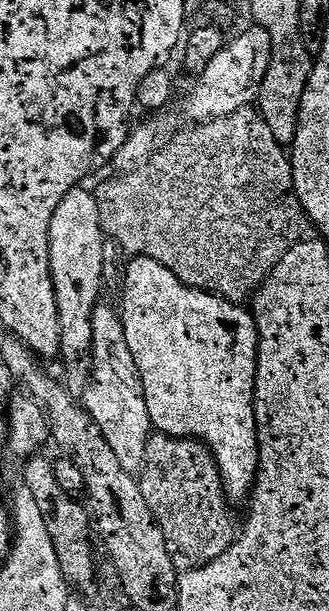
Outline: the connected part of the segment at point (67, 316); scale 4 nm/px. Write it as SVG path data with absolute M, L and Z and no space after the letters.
M85 188L67 192L63 200L55 208L51 216L49 229L49 277L53 281L53 292L57 302L57 317L61 330L71 330L75 334L83 334L87 326L87 314L93 314L93 309L99 305L97 298L101 294L101 281L105 278L105 245L107 239L101 229L101 217L98 215L97 200Z

